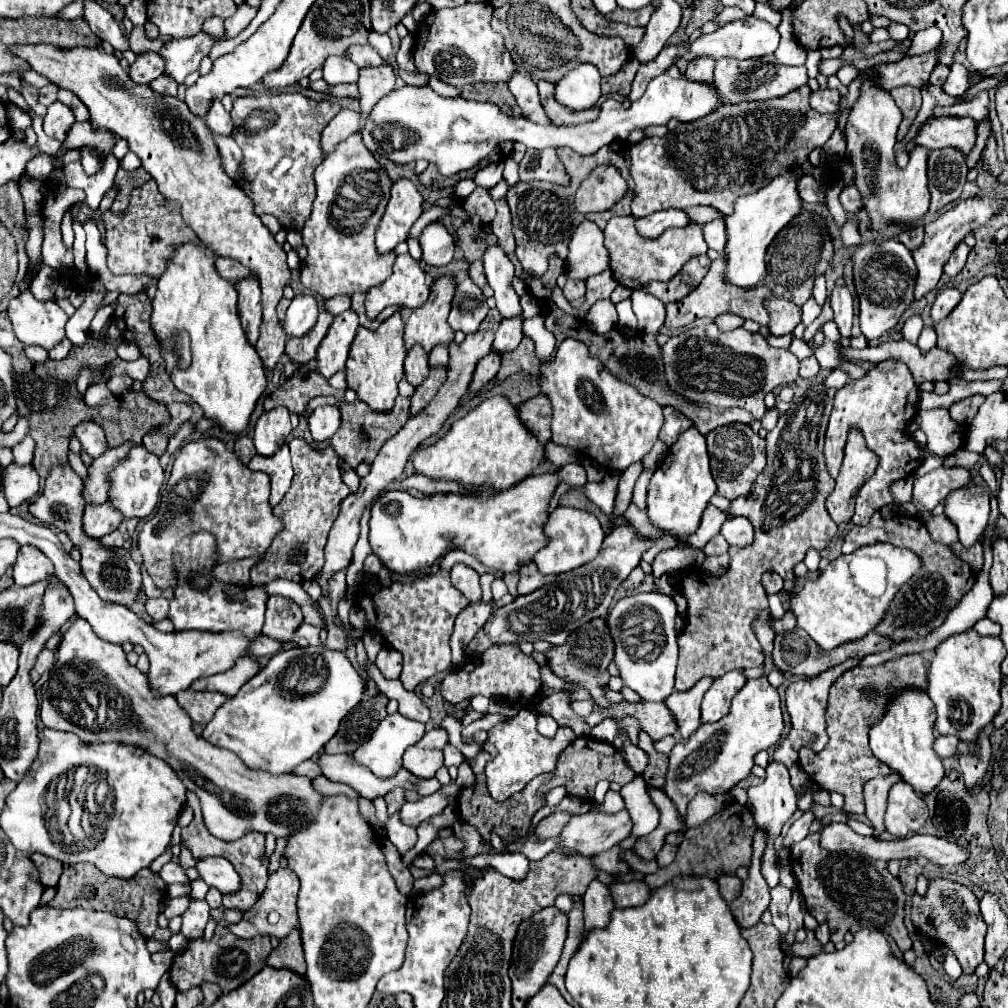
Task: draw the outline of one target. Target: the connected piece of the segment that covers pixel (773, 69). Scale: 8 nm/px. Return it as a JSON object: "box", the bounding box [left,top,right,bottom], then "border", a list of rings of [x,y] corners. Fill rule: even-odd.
{"box":[713,56,803,104],"border":[[[763,56],[763,58],[749,58],[749,60],[735,60],[735,58],[721,58],[715,64],[715,76],[713,82],[729,104],[737,102],[751,102],[751,100],[771,100],[785,96],[793,90],[799,90],[803,86],[803,72],[797,66],[783,66],[775,62],[775,56]]]}

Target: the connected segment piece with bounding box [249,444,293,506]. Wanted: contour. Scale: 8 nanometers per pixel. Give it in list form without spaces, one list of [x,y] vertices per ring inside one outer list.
[[[283,444],[273,456],[255,456],[249,462],[251,470],[261,470],[271,478],[271,506],[277,506],[287,494],[293,478],[291,456],[287,444]]]

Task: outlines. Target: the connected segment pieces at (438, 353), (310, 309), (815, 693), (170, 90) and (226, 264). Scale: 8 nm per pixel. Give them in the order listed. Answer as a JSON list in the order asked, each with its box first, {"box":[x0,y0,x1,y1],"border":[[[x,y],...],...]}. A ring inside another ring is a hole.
[{"box":[429,346,449,368],"border":[[[435,346],[429,354],[429,366],[431,368],[435,368],[435,366],[447,368],[449,366],[449,350],[445,346]]]},{"box":[285,294,319,338],"border":[[[299,294],[291,300],[291,306],[287,308],[285,318],[285,334],[289,338],[303,336],[309,332],[319,316],[319,302],[313,294]]]},{"box":[777,658,859,768],"border":[[[853,658],[853,660],[847,660],[839,666],[833,666],[829,670],[825,670],[823,674],[815,676],[815,678],[801,678],[801,680],[795,680],[789,684],[787,688],[787,710],[789,714],[791,712],[797,712],[797,716],[791,714],[791,732],[789,736],[777,746],[781,748],[779,750],[779,756],[781,756],[781,764],[785,764],[787,768],[793,768],[799,764],[799,748],[803,748],[805,744],[809,746],[814,752],[818,753],[826,746],[829,741],[829,737],[826,733],[826,721],[825,721],[825,706],[827,706],[827,694],[829,694],[829,688],[831,684],[849,668],[857,666],[859,660]]]},{"box":[151,76,177,96],"border":[[[159,76],[151,82],[151,88],[155,88],[155,92],[159,94],[165,94],[165,96],[177,96],[177,82],[171,78],[171,76]]]},{"box":[215,256,253,282],"border":[[[219,256],[219,258],[215,260],[215,268],[217,268],[219,276],[225,278],[225,280],[229,280],[229,282],[241,280],[243,276],[253,276],[253,272],[251,272],[249,268],[245,268],[243,264],[239,264],[239,262],[233,260],[233,258],[223,258],[223,256]]]}]

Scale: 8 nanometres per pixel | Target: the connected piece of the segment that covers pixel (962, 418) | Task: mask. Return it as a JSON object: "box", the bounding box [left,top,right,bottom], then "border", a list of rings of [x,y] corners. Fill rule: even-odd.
{"box":[949,394,985,424],"border":[[[977,394],[977,396],[965,398],[965,400],[961,400],[961,402],[955,402],[955,404],[949,408],[951,418],[957,420],[959,424],[969,424],[969,422],[973,420],[973,416],[977,414],[979,406],[983,404],[983,400],[985,400],[985,396]]]}

